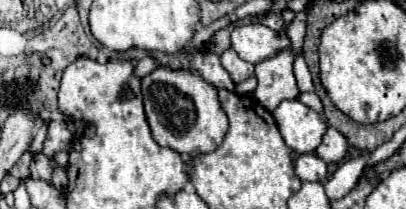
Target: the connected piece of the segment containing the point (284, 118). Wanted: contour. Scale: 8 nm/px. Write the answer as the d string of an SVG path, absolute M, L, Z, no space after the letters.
M298 98L280 102L272 116L278 124L284 142L298 154L314 152L326 132L326 126L320 116L306 104L302 104Z

